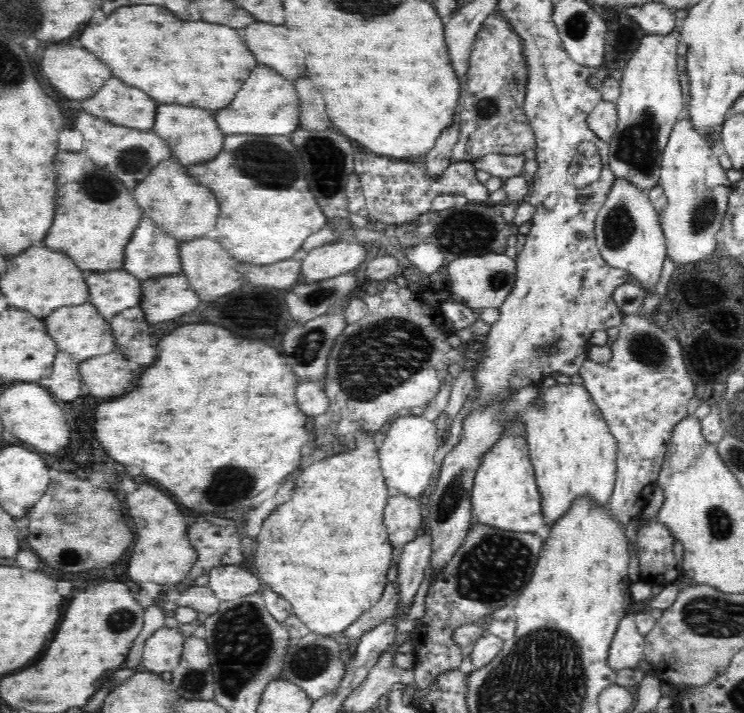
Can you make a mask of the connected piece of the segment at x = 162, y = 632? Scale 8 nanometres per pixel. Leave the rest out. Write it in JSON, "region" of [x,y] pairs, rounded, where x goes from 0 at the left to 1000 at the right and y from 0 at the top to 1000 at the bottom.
{"region":[[[220,878],[210,884],[202,895],[195,898],[192,916],[190,920],[188,934],[196,937],[198,941],[206,944],[230,942],[230,940],[241,931],[241,923],[245,912],[245,899],[253,882],[241,879],[239,882],[230,882]]]}

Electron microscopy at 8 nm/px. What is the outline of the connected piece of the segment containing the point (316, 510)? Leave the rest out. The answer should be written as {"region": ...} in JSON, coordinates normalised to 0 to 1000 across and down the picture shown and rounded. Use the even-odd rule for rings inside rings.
{"region":[[[477,604],[477,628],[453,635],[430,648],[419,648],[398,662],[394,684],[384,707],[374,707],[349,738],[340,766],[340,788],[353,822],[384,839],[395,850],[395,861],[411,882],[444,893],[460,889],[487,858],[492,858],[511,836],[527,788],[527,763],[513,735],[516,707],[523,696],[515,669],[501,609]]]}

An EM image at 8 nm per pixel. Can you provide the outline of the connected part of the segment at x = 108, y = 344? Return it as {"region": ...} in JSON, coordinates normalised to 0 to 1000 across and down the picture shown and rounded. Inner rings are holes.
{"region":[[[118,424],[74,432],[56,447],[63,470],[74,480],[78,491],[89,494],[102,509],[156,491],[145,450]]]}

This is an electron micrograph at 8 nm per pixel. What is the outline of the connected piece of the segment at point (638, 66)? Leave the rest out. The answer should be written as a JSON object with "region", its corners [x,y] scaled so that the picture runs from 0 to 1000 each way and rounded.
{"region":[[[906,35],[897,46],[868,46],[858,67],[841,84],[841,93],[828,105],[832,133],[827,140],[829,178],[819,196],[819,231],[825,245],[851,254],[860,265],[871,266],[886,258],[890,209],[905,171],[921,158],[914,107],[909,97],[909,63],[915,41]]]}

